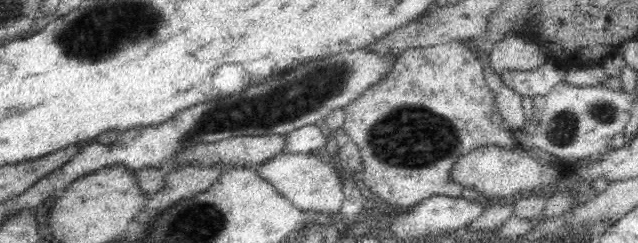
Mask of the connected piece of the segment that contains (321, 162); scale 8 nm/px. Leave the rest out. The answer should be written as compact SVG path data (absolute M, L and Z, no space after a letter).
M277 154L255 166L255 172L271 184L277 194L306 213L338 213L344 199L342 180L344 174L334 161L311 154Z

